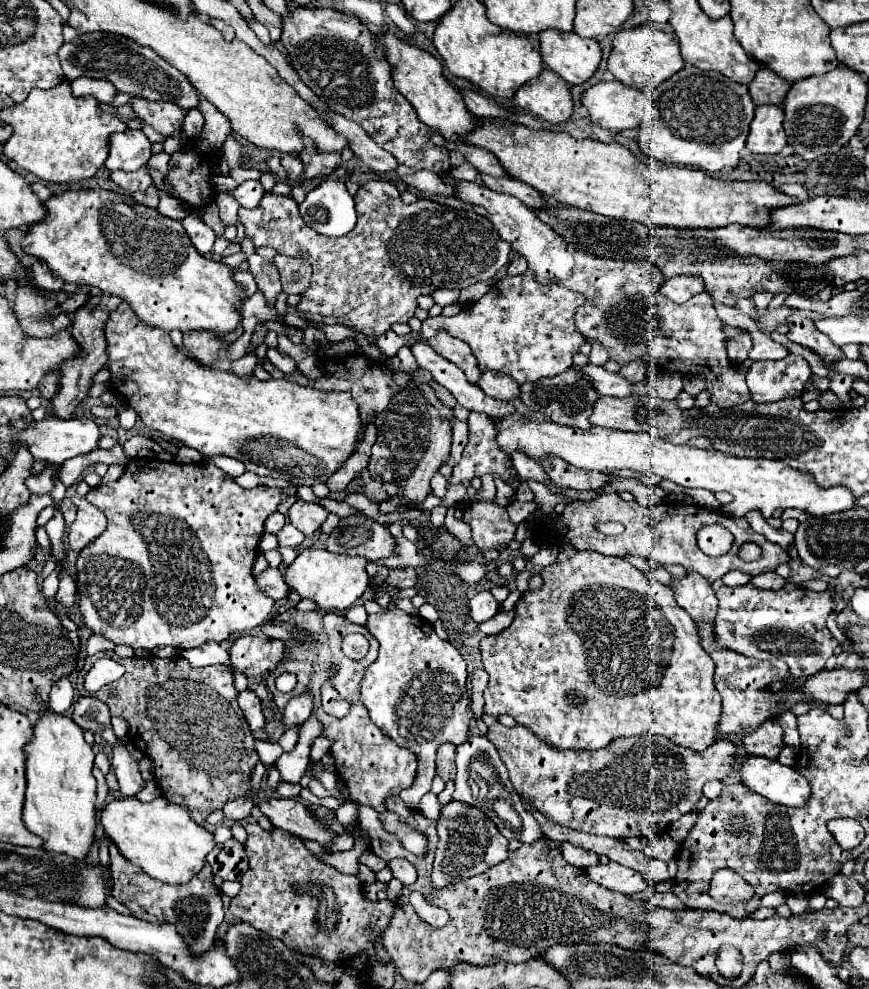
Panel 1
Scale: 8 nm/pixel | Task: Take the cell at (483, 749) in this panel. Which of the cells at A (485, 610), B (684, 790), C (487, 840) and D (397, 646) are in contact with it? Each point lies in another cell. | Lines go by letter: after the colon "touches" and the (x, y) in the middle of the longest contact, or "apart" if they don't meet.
A: apart
B: touches (506, 768)
C: touches (483, 814)
D: touches (464, 740)

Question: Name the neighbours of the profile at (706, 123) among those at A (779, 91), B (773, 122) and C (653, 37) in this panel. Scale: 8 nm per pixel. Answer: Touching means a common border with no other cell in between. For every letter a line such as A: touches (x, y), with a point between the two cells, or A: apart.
A: touches (750, 96)
B: touches (748, 128)
C: touches (670, 76)

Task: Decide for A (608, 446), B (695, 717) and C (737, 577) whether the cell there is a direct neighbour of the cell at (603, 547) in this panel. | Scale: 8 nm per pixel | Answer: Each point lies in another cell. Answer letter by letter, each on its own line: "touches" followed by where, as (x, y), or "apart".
A: touches (729, 515)
B: touches (589, 550)
C: touches (736, 569)

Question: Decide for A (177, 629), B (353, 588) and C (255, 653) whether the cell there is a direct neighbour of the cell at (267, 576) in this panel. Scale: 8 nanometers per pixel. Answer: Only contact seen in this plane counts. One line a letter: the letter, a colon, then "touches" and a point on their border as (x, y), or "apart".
A: touches (265, 592)
B: touches (285, 579)
C: apart

